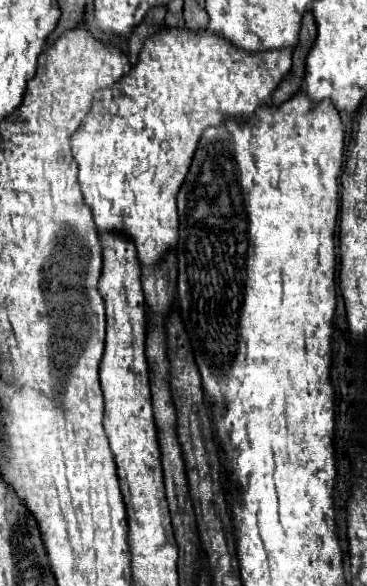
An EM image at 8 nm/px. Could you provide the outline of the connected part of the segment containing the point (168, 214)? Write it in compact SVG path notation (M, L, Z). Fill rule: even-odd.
M160 27L156 35L146 39L138 63L112 87L94 93L88 115L72 135L72 153L80 167L78 181L86 203L92 207L98 233L124 233L134 239L142 265L158 263L170 247L176 247L176 193L190 169L190 159L194 157L202 131L222 123L226 117L248 119L258 105L270 99L290 67L292 49L288 47L248 53L208 29Z

